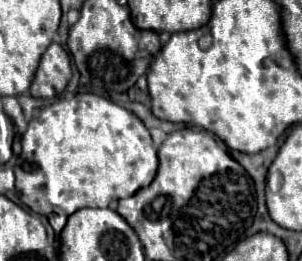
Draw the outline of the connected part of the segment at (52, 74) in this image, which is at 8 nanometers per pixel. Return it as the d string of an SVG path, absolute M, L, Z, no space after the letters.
M52 43L42 55L34 81L30 85L30 95L42 99L54 99L58 93L66 89L70 75L72 71L68 53L58 43Z

